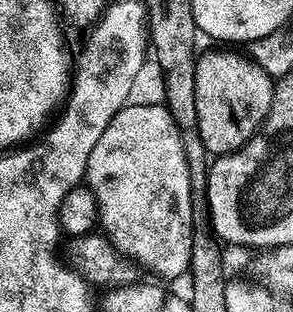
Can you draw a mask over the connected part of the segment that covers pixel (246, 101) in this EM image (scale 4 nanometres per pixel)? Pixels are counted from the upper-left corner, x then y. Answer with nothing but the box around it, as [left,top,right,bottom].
[192,47,274,155]

